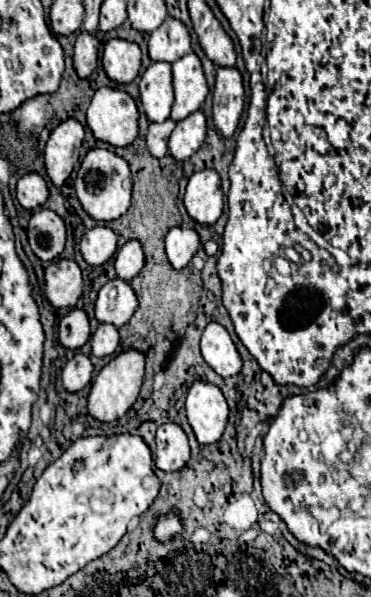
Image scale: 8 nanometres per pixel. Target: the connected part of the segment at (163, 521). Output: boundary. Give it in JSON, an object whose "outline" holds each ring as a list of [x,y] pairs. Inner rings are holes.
{"outline":[[[171,509],[165,515],[157,517],[157,523],[153,527],[153,537],[159,543],[167,543],[171,539],[175,539],[183,529],[183,521],[181,521],[181,513],[177,509]]]}

